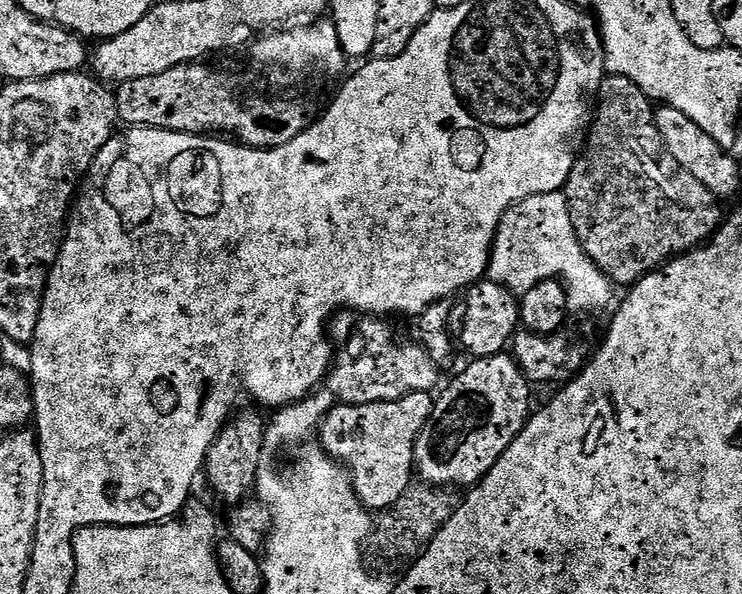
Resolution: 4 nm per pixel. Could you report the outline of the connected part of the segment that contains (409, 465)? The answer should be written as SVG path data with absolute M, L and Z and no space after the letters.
M411 392L397 400L369 404L337 403L318 425L319 443L333 460L352 473L356 497L369 510L387 510L414 483L416 443L434 410L433 393Z

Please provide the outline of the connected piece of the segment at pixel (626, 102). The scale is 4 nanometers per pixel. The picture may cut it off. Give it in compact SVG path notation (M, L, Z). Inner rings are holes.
M611 74L605 75L604 81L600 84L592 127L580 155L576 158L576 165L572 168L568 183L564 185L562 191L568 200L570 222L574 226L576 237L582 246L582 250L604 271L608 279L616 286L620 286L620 284L624 284L623 286L634 285L643 276L648 276L654 271L663 269L669 260L677 256L683 256L685 252L690 252L694 248L709 243L712 239L712 233L716 231L722 220L722 211L720 212L721 201L718 197L710 190L706 190L706 186L702 186L702 182L698 182L698 178L694 178L694 174L682 170L682 166L678 166L678 162L674 162L670 150L666 150L666 146L662 142L662 134L656 129L656 113L653 101L649 100L648 95L644 92L641 92L637 84L630 82L630 78L622 78Z

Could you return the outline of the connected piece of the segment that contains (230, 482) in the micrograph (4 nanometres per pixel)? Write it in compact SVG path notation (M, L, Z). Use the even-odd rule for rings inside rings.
M237 411L232 419L224 425L220 431L220 436L208 451L208 458L204 462L204 472L206 473L206 480L208 476L208 484L212 487L212 492L221 500L222 503L228 504L227 506L235 506L242 500L247 500L253 495L256 479L261 474L262 465L264 460L264 428L266 432L266 420L259 416L261 413L256 412L240 412Z

